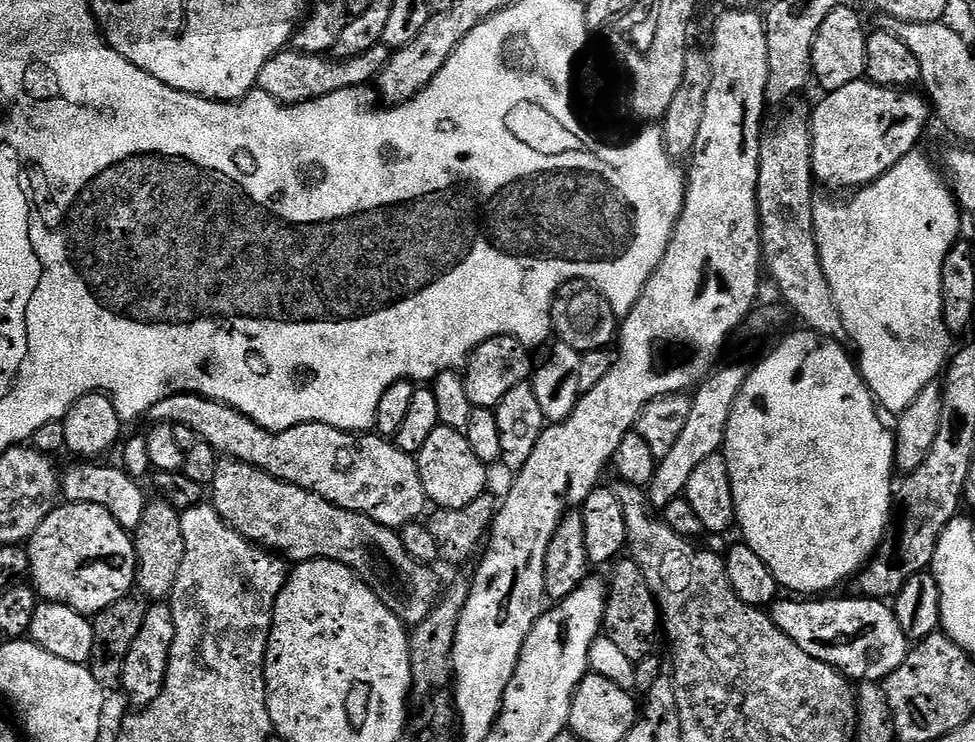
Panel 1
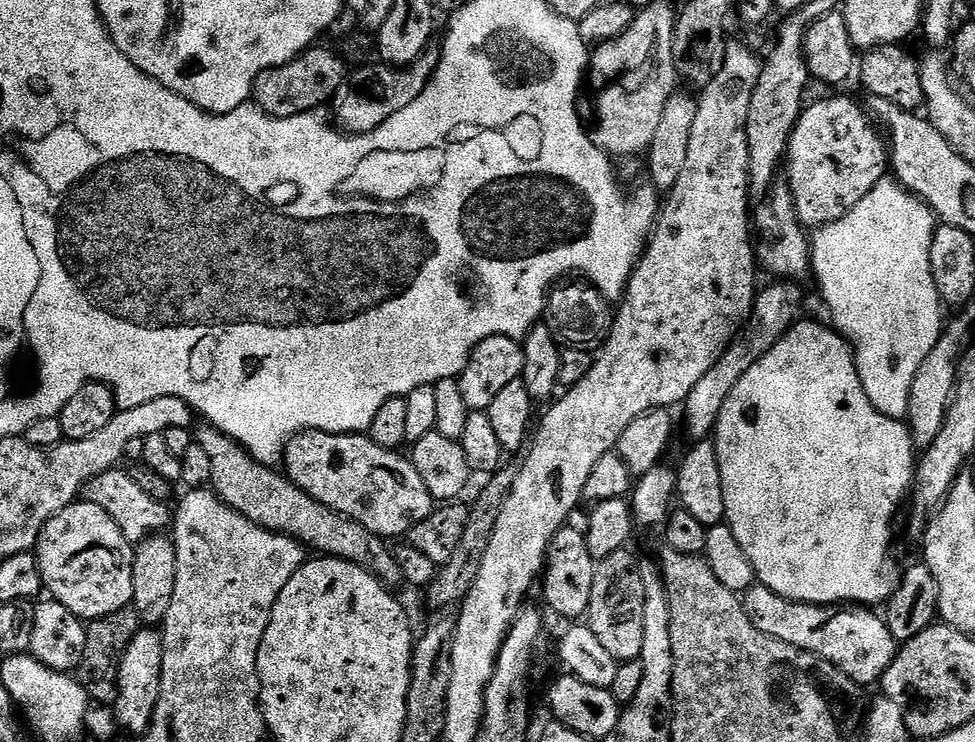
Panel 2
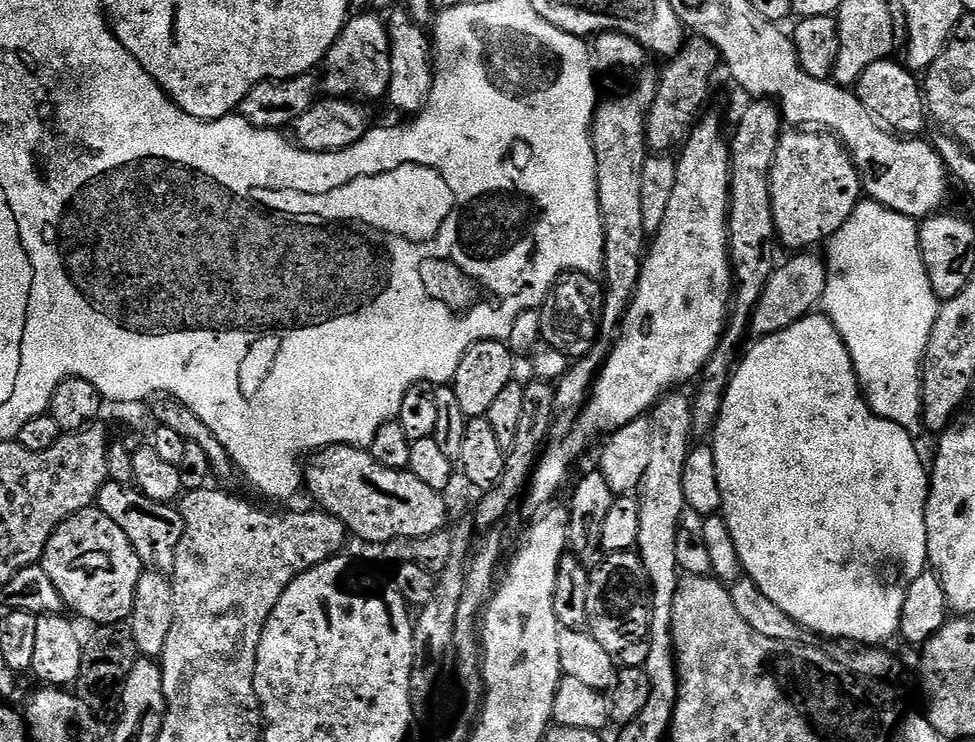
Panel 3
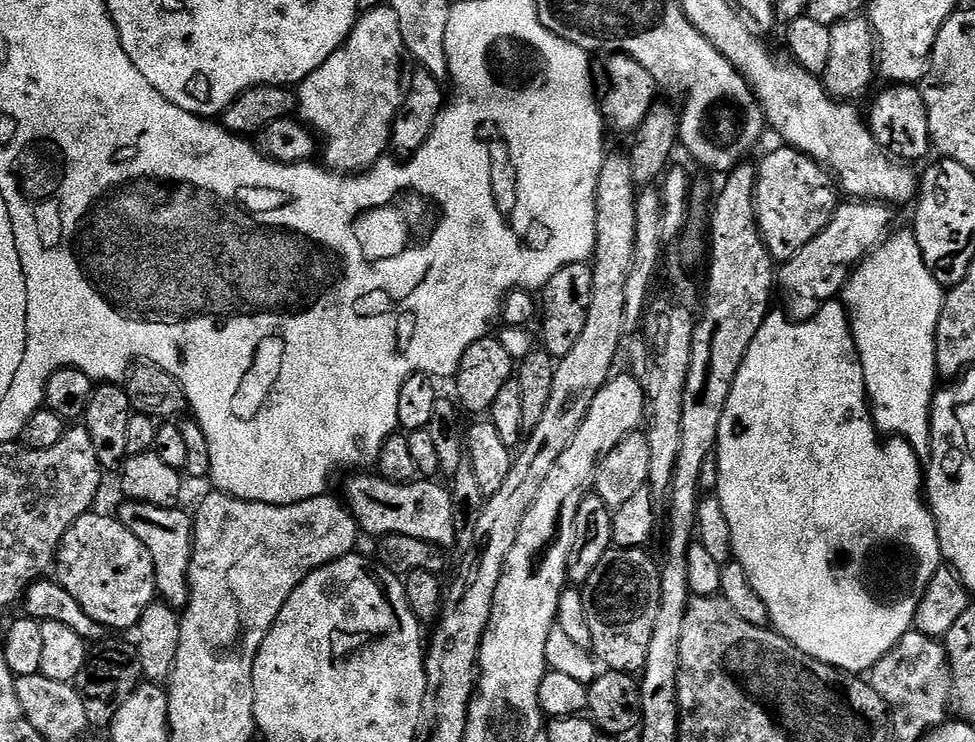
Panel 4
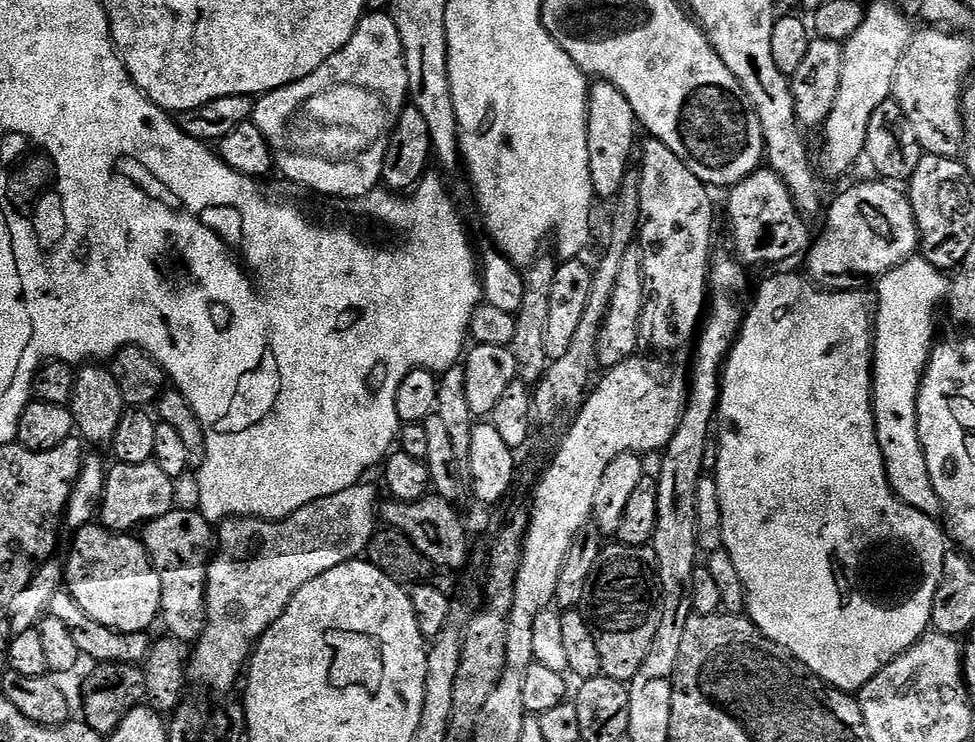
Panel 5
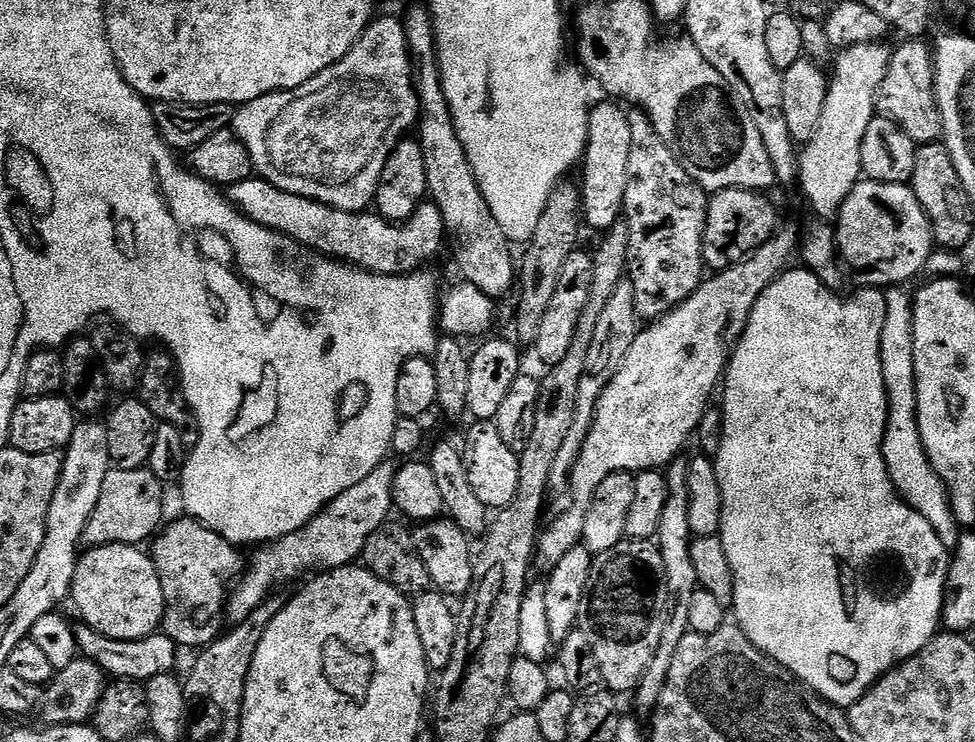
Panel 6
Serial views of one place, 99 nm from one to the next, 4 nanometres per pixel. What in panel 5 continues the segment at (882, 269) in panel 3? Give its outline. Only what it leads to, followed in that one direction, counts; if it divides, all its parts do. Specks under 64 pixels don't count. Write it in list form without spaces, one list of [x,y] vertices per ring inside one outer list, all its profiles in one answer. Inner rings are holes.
[[[917,254],[881,276],[874,295],[872,408],[876,411],[878,446],[888,471],[888,484],[901,502],[936,518],[941,515],[940,499],[932,485],[924,447],[918,438],[918,398],[920,383],[937,339],[936,307],[939,304],[941,307],[946,300],[946,276]]]

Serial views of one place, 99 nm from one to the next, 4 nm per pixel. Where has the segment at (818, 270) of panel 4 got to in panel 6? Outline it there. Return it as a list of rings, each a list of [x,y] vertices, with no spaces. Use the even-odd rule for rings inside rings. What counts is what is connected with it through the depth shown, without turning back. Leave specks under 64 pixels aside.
[[[867,178],[861,179],[846,198],[844,205],[840,207],[840,214],[835,217],[834,227],[843,267],[851,275],[852,272],[856,275],[857,285],[860,286],[887,290],[893,286],[907,285],[907,280],[912,280],[920,271],[922,273],[925,271],[928,257],[934,251],[932,223],[908,184],[887,184]]]

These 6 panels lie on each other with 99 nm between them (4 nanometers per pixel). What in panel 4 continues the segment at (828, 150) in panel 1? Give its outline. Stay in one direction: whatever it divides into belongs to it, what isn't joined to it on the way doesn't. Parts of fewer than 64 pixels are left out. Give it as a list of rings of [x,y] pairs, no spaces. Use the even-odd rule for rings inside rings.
[[[779,147],[758,164],[756,221],[773,261],[783,262],[794,258],[794,254],[798,254],[806,242],[826,230],[838,207],[838,188],[825,165],[796,148]]]

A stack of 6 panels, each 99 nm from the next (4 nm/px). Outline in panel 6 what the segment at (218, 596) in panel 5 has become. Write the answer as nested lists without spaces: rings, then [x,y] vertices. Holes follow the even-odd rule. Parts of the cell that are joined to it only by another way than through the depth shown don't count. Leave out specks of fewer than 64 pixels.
[[[391,462],[378,465],[366,478],[362,478],[362,482],[358,482],[358,486],[350,486],[346,494],[338,494],[338,498],[334,498],[313,520],[306,522],[306,526],[294,530],[294,534],[286,534],[281,540],[257,547],[253,551],[256,553],[252,556],[252,569],[249,572],[247,569],[231,589],[226,605],[227,623],[241,624],[250,618],[265,598],[279,589],[276,588],[279,584],[288,584],[307,572],[346,568],[359,561],[366,542],[370,542],[370,534],[389,523],[391,516],[388,515],[393,515],[392,491],[397,469],[397,465]]]

